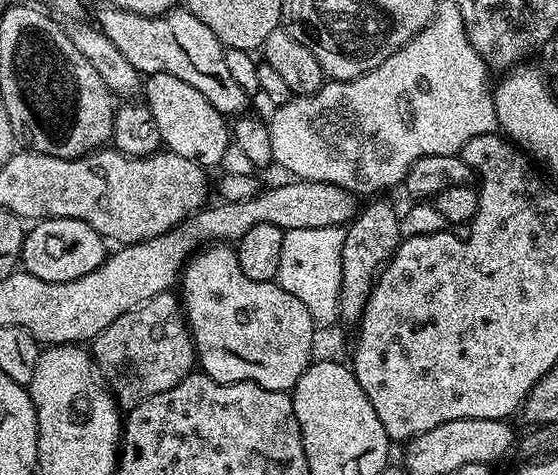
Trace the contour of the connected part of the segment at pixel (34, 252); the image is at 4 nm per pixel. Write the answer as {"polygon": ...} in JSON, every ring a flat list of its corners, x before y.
{"polygon":[[78,218,38,220,25,235,20,264,23,271,32,272,34,278,42,278,42,282,70,282,74,278,82,278,82,274,98,270,98,266,104,264,104,247,106,241,98,234,98,230]]}

